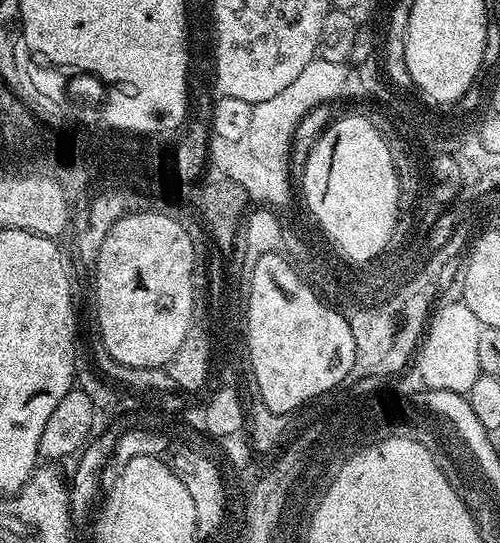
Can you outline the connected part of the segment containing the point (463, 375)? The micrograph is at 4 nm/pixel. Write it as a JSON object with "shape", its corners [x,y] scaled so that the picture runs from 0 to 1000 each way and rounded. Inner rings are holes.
{"shape":[[[890,562],[866,584],[832,657],[842,663],[846,700],[840,707],[852,718],[908,720],[932,726],[962,689],[954,665],[948,582],[926,564]]]}

